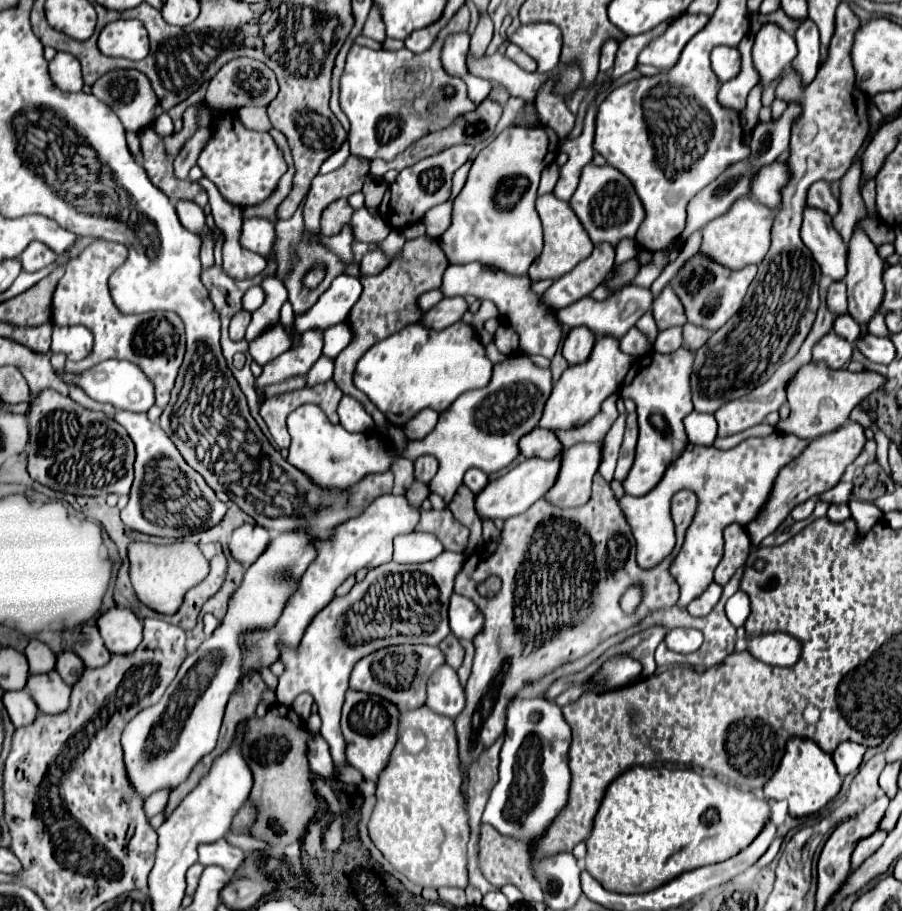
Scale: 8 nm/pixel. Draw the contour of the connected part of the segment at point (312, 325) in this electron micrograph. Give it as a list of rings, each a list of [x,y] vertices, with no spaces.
[[[338,275],[330,289],[322,293],[322,297],[316,301],[316,305],[312,309],[308,309],[308,313],[300,313],[294,315],[294,331],[298,335],[310,331],[310,329],[328,329],[336,323],[346,321],[350,309],[356,305],[358,297],[362,293],[362,283],[360,279],[352,277],[352,275]]]

